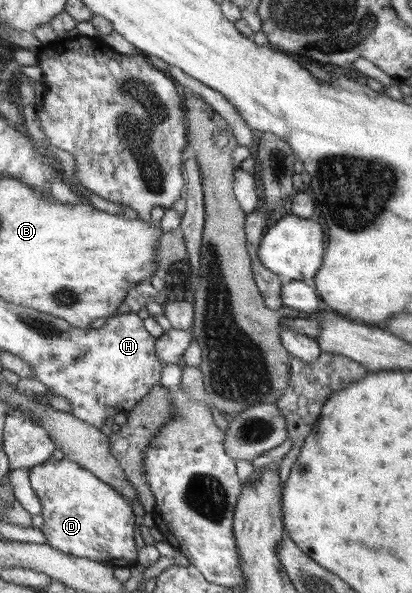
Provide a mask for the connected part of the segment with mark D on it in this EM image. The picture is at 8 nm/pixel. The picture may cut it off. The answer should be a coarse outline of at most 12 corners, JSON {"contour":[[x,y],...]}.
{"contour":[[63,458],[30,468],[47,544],[137,559],[129,502]]}

